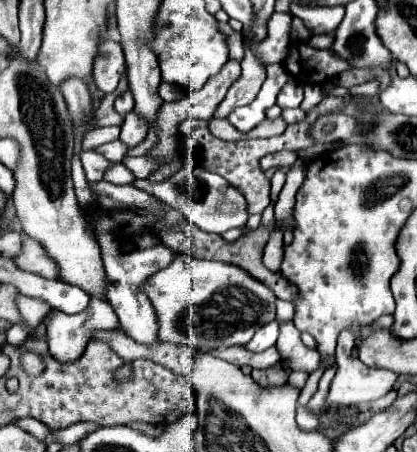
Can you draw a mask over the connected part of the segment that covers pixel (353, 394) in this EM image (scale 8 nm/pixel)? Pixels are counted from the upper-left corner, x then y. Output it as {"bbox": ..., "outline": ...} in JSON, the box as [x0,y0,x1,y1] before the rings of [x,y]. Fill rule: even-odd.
{"bbox":[325,330,398,410],"outline":[[[350,330],[340,332],[338,336],[338,348],[336,348],[336,364],[338,364],[338,372],[330,384],[328,396],[325,400],[325,410],[330,407],[338,406],[354,406],[354,404],[362,404],[362,402],[372,402],[380,396],[384,396],[396,382],[398,374],[388,372],[388,370],[376,370],[376,368],[368,368],[364,366],[360,360],[352,360],[350,358],[350,350],[354,346],[354,334]]]}

